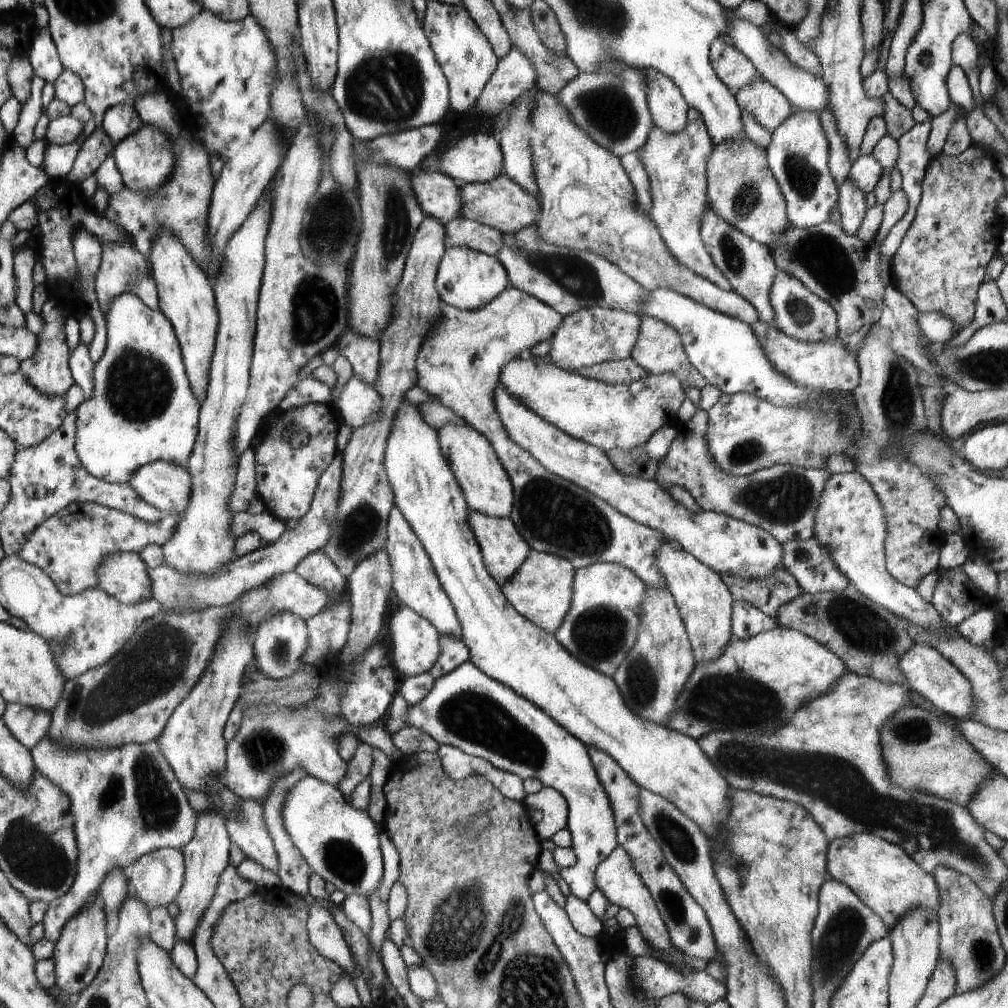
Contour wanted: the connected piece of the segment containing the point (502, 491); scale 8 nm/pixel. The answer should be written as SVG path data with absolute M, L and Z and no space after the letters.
M456 421L439 428L437 437L442 456L449 462L469 508L491 517L509 517L514 489L488 440L467 423Z

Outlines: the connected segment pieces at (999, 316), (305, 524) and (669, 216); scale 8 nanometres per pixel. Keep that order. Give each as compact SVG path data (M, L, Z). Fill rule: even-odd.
M983 281L977 290L976 298L975 317L972 322L958 331L957 335L944 347L964 346L978 329L1005 320L1007 310L995 281Z
M338 453L330 466L320 475L313 501L308 512L300 519L295 529L287 529L280 539L269 545L239 556L234 562L223 568L211 577L201 575L187 575L171 569L166 564L147 570L151 582L151 593L166 610L182 608L202 608L229 605L238 596L250 589L258 588L264 581L277 574L295 570L296 565L314 551L320 551L328 542L331 520L337 515L339 486L342 481L342 454Z
M689 107L683 131L670 134L657 125L650 129L646 144L640 150L640 160L650 179L652 206L649 217L668 252L696 276L709 280L723 291L730 291L728 280L716 268L700 234L704 213L709 208L707 162L713 147L700 113Z

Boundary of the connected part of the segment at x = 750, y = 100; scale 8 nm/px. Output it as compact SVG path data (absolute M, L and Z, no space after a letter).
M762 76L758 81L738 91L734 98L741 111L748 112L762 128L770 132L777 129L794 110L794 106L785 96Z

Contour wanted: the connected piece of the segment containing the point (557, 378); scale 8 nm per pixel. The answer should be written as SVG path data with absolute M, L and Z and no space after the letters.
M527 355L509 360L500 372L499 383L520 404L526 405L532 412L552 426L559 428L564 434L596 446L605 453L612 449L631 449L644 445L654 432L665 424L678 423L678 408L682 406L682 402L687 397L680 380L674 373L647 374L639 381L611 385L596 379L589 379L572 371L566 371L552 363L544 361L535 363L532 359L528 359Z

